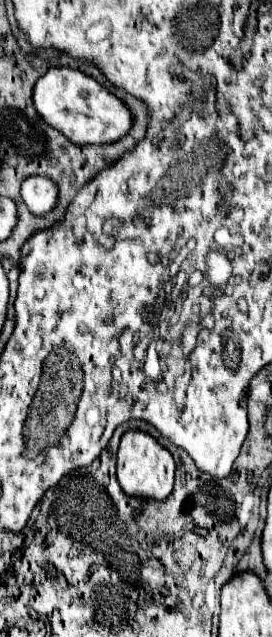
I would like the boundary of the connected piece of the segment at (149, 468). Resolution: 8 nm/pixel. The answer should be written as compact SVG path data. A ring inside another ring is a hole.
M125 432L117 452L117 480L127 496L145 500L165 500L173 490L175 462L169 450L157 444L149 434Z

